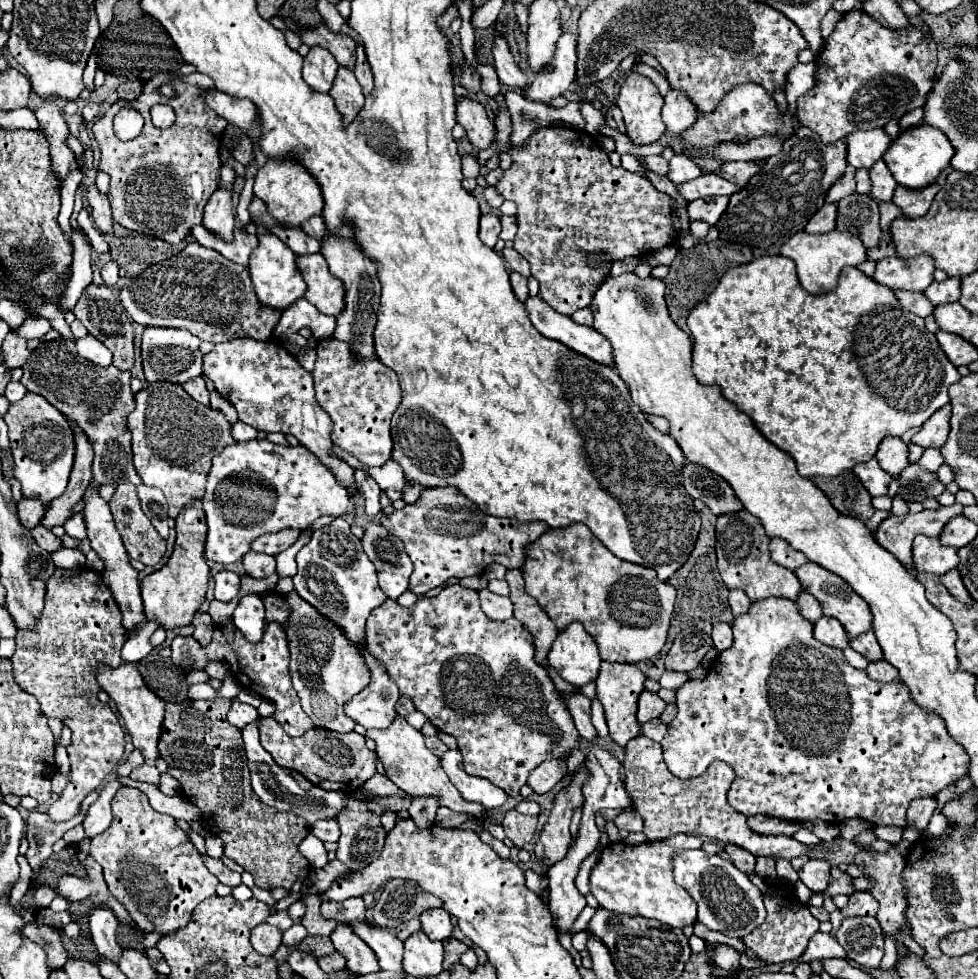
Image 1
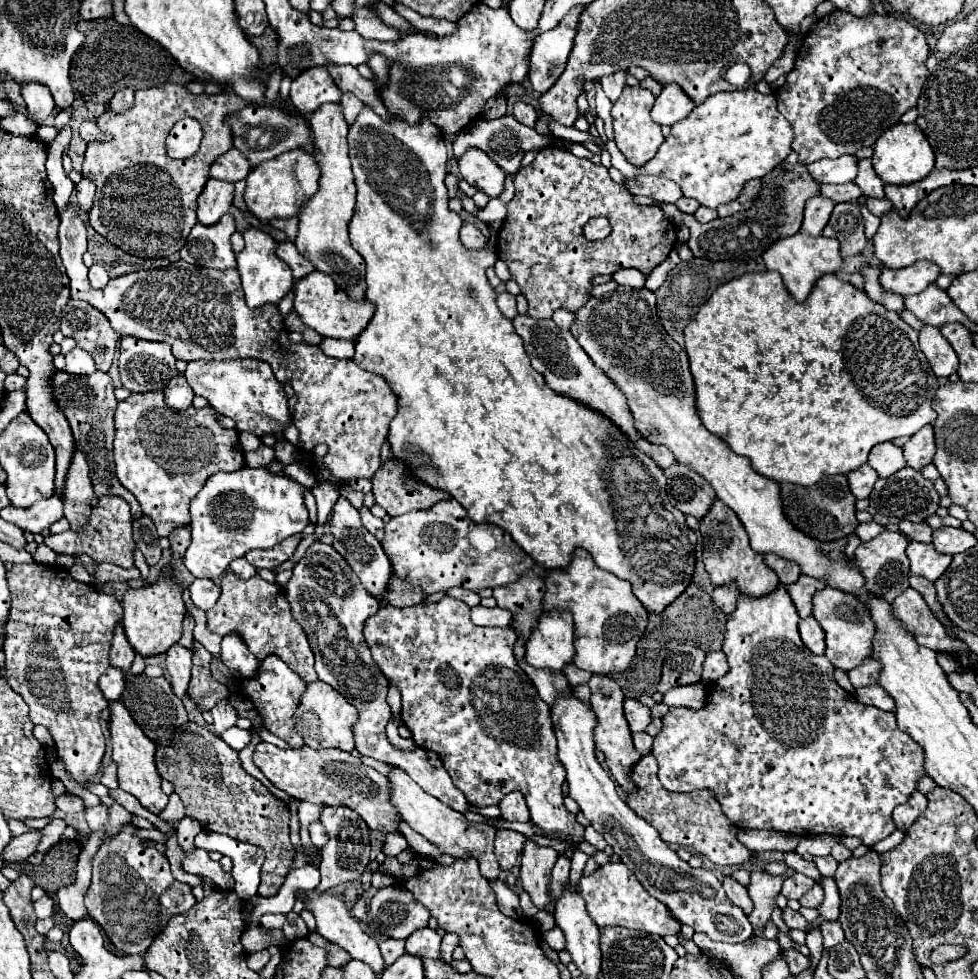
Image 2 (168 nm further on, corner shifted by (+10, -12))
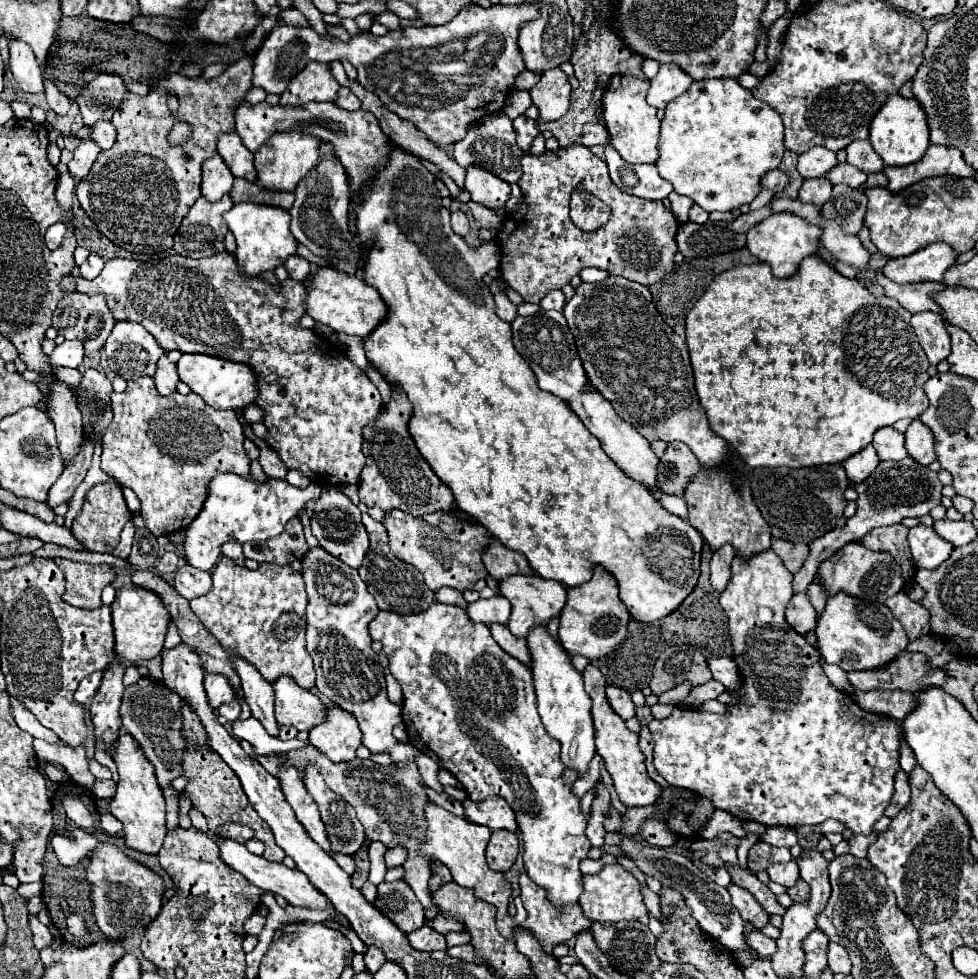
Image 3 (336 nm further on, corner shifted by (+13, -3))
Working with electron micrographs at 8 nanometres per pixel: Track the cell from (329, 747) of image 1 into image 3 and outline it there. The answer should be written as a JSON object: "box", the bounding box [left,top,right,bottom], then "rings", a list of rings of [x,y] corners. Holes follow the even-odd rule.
{"box":[239,740,433,908],"rings":[[[239,740],[243,750],[255,758],[269,774],[273,776],[279,776],[279,770],[283,766],[287,766],[287,762],[291,762],[291,766],[295,766],[303,778],[303,770],[305,766],[309,764],[315,764],[321,768],[321,774],[327,782],[327,786],[335,792],[335,794],[341,794],[357,812],[357,818],[359,822],[365,826],[365,834],[367,838],[371,840],[379,840],[383,842],[387,848],[393,848],[393,846],[403,846],[407,848],[409,856],[403,864],[405,868],[405,880],[409,882],[409,886],[415,890],[419,902],[425,906],[425,908],[431,908],[433,900],[431,900],[431,892],[429,892],[429,878],[431,878],[431,868],[429,868],[429,860],[433,856],[425,856],[425,854],[419,854],[419,844],[425,840],[425,830],[427,830],[427,824],[425,824],[425,814],[423,814],[423,806],[425,806],[425,800],[427,800],[427,794],[423,790],[423,780],[417,772],[417,764],[411,762],[411,764],[391,764],[391,766],[381,766],[381,764],[375,764],[373,760],[351,760],[351,762],[331,762],[329,758],[323,758],[323,754],[319,754],[319,750],[315,750],[313,744],[307,744],[303,748],[297,748],[297,750],[291,750],[291,752],[285,752],[285,754],[257,754],[255,748],[245,742],[245,740]]]}

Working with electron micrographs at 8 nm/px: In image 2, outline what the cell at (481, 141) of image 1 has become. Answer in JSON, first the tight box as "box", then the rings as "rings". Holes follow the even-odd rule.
{"box":[458,149,506,199],"rings":[[[470,149],[458,161],[458,165],[460,165],[462,179],[468,181],[478,191],[486,193],[490,199],[498,197],[504,191],[506,173],[502,169],[498,169],[498,165],[484,151]]]}

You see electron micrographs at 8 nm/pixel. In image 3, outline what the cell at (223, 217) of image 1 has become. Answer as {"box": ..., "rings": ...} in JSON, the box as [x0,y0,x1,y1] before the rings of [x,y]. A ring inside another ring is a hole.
{"box":[201,154,235,202],"rings":[[[215,154],[203,162],[203,182],[201,182],[201,196],[209,202],[219,202],[223,194],[231,192],[235,176],[225,166],[225,162]]]}

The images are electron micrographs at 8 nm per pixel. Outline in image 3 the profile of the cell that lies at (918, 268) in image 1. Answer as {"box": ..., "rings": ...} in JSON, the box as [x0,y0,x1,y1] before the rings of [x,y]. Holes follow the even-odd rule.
{"box":[881,242,957,284],"rings":[[[935,242],[909,256],[887,260],[881,272],[899,284],[925,282],[925,280],[941,282],[945,270],[955,264],[955,258],[957,258],[955,250],[951,250],[943,242]]]}

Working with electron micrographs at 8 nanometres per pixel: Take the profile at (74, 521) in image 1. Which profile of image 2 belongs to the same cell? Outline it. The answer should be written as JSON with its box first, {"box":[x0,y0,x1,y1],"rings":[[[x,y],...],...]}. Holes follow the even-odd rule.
{"box":[32,543,58,565],"rings":[[[40,543],[38,549],[36,549],[36,553],[32,553],[32,559],[36,563],[40,563],[40,565],[50,565],[50,563],[54,563],[56,557],[58,557],[58,553],[54,553],[52,549],[48,549],[44,543]]]}

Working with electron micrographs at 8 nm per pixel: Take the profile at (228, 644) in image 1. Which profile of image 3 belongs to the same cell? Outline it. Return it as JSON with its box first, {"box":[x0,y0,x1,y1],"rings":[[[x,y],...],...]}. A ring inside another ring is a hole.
{"box":[273,678,323,730],"rings":[[[279,678],[273,684],[275,690],[275,718],[279,724],[293,726],[297,730],[309,730],[321,722],[323,702],[311,692],[295,686],[291,678]]]}

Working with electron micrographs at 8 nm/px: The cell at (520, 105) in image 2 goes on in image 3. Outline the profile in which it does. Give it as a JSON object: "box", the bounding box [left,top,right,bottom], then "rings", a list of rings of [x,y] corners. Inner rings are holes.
{"box":[513,116,539,152],"rings":[[[519,116],[519,118],[513,120],[513,126],[515,126],[515,132],[519,134],[519,136],[517,136],[517,144],[521,146],[523,152],[529,152],[529,146],[531,146],[531,142],[533,142],[533,138],[539,134],[537,122],[531,120],[531,118]]]}

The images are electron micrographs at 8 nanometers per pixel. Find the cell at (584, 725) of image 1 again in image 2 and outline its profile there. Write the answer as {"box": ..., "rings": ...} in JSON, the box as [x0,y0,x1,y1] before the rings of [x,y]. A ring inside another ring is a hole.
{"box":[518,659,570,705],"rings":[[[524,659],[518,661],[518,665],[520,665],[520,669],[532,679],[532,683],[534,683],[534,687],[538,689],[540,697],[542,697],[548,705],[554,703],[554,699],[556,699],[562,691],[566,691],[568,685],[570,685],[568,679],[564,677],[564,673],[560,673],[560,671],[536,669],[536,667],[532,667],[530,663],[526,663]]]}

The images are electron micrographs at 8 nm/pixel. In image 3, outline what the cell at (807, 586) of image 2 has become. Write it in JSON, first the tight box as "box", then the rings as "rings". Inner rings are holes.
{"box":[793,458,941,592],"rings":[[[903,458],[903,460],[889,460],[889,462],[879,462],[875,472],[861,484],[855,484],[855,490],[859,494],[857,498],[857,512],[847,520],[843,528],[835,528],[823,538],[817,538],[809,546],[809,554],[801,566],[801,570],[793,576],[793,590],[795,592],[805,592],[807,586],[813,582],[817,576],[819,564],[831,558],[839,548],[843,548],[847,542],[859,540],[865,534],[869,534],[873,528],[879,526],[891,526],[901,522],[907,516],[925,516],[929,514],[931,508],[941,504],[941,482],[937,478],[937,472],[931,472],[929,468],[917,464],[913,458]]]}

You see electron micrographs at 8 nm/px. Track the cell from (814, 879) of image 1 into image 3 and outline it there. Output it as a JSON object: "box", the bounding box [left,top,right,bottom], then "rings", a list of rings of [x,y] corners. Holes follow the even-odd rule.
{"box":[767,860,799,888],"rings":[[[793,860],[787,862],[787,864],[773,864],[773,866],[769,866],[767,872],[769,872],[769,878],[773,882],[783,884],[785,888],[795,886],[797,880],[799,880],[799,868],[797,868],[797,864]]]}

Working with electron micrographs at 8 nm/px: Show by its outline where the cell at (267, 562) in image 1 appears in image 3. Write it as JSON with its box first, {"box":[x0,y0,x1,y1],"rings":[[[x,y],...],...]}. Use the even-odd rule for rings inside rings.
{"box":[221,542,245,566],"rings":[[[227,542],[221,552],[223,552],[223,556],[231,558],[235,564],[241,564],[241,566],[245,564],[245,556],[243,556],[243,550],[241,550],[239,542]]]}

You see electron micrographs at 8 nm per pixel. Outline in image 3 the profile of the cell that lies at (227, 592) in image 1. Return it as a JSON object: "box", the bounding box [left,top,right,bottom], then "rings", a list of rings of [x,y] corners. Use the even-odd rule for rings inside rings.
{"box":[175,564,211,600],"rings":[[[187,564],[175,572],[175,590],[187,600],[205,596],[211,590],[211,574]]]}

